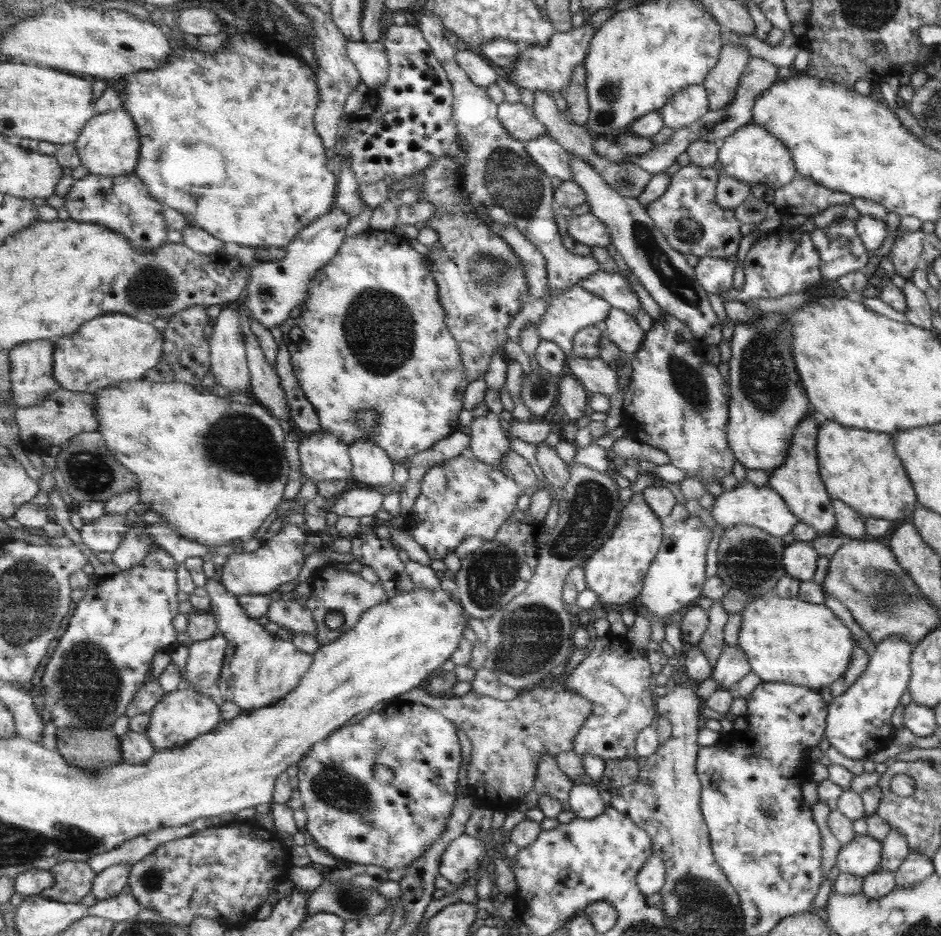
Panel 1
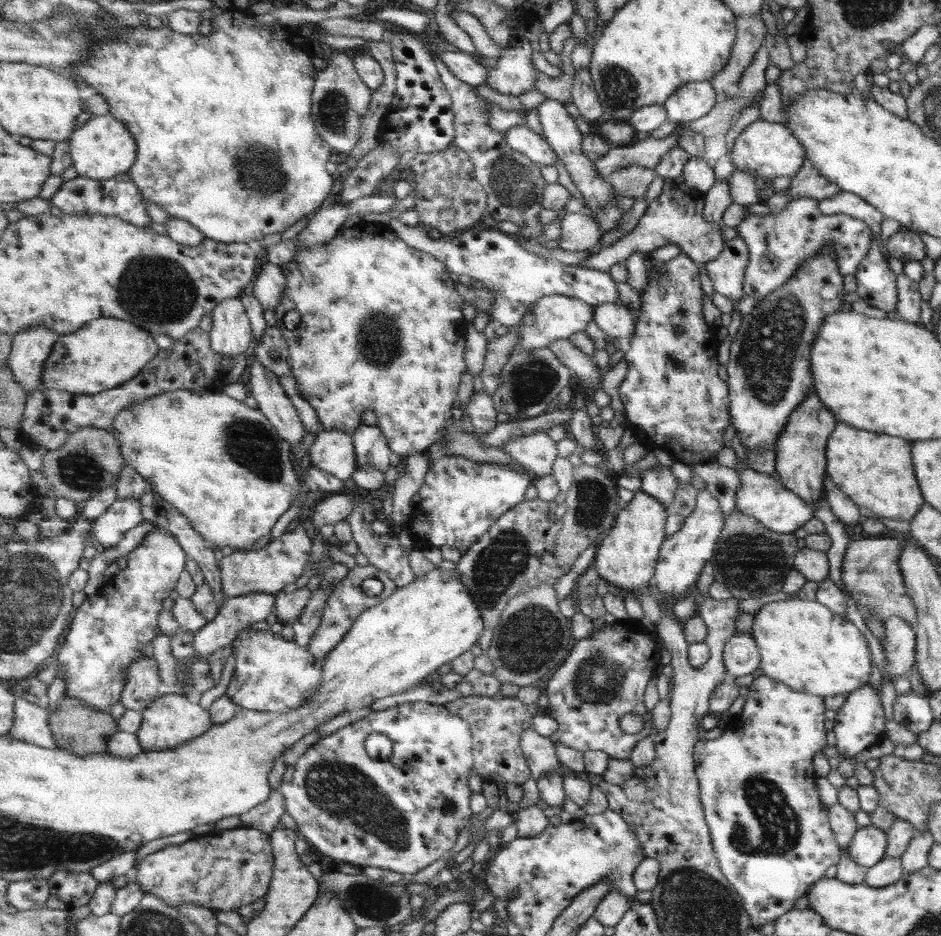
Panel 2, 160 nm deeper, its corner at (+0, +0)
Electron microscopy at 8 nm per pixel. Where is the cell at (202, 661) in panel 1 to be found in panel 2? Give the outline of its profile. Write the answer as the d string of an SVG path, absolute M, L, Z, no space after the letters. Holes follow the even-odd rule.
M249 593L248 595L227 597L220 605L220 613L212 621L203 625L199 632L196 632L193 642L194 660L209 662L209 658L220 653L224 646L232 645L235 638L242 634L244 628L263 626L265 620L274 613L273 608L276 608L276 596L273 594Z

